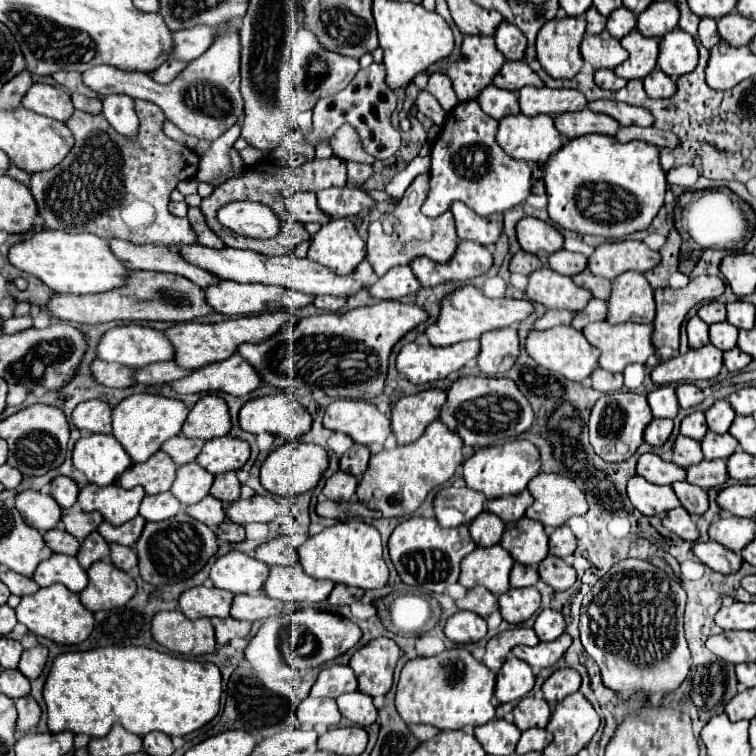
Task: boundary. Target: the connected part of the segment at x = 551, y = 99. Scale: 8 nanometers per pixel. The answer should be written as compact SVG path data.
M524 86L518 90L520 94L520 112L526 116L536 116L536 114L562 114L562 112L572 112L572 110L584 110L586 108L586 98L580 90L572 88L534 88L534 86Z

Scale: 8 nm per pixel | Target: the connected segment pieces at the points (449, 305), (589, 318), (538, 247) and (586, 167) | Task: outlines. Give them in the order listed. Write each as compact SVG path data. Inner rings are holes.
M466 284L450 294L446 294L440 302L440 314L434 324L426 328L426 336L432 346L450 346L462 340L478 340L482 332L492 328L514 326L532 312L530 300L514 300L514 298L486 298L478 288Z
M590 298L590 302L586 304L586 308L574 314L572 328L582 330L586 324L598 322L598 320L604 320L604 318L606 318L606 302L598 300L598 298Z
M524 216L516 224L516 238L522 250L538 258L550 256L552 252L560 250L564 242L564 238L560 238L560 232L552 224L532 218L532 216Z
M586 134L574 138L554 152L544 168L544 184L548 194L548 214L556 226L574 230L578 234L604 236L610 240L648 228L658 210L664 206L666 194L666 176L660 168L656 146L638 140L622 144L614 136L604 134Z

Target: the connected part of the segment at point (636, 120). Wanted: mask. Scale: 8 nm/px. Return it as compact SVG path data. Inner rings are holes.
M594 100L594 102L588 102L588 108L594 110L594 112L602 112L602 114L612 116L622 126L624 124L652 126L652 122L654 122L654 118L648 110L644 110L640 106L630 106L630 104L624 104L624 102L616 102L616 100Z

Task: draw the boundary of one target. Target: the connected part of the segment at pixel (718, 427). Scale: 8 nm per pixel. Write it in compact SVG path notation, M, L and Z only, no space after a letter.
M716 400L708 410L706 410L706 420L708 420L708 428L716 434L724 434L728 432L732 420L734 420L734 412L732 406L726 400Z

